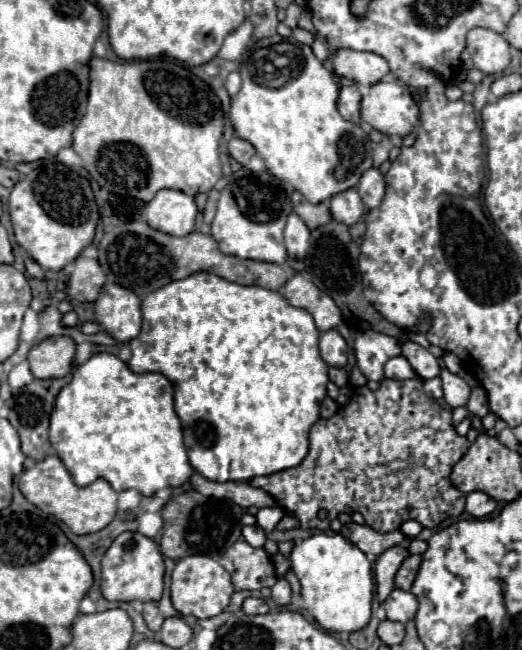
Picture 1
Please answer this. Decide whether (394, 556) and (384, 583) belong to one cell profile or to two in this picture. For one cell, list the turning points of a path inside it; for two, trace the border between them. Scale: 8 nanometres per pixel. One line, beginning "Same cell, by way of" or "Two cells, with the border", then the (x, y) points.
Same cell, by way of (382, 566)

